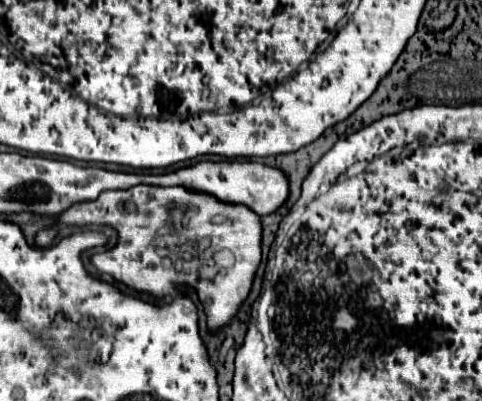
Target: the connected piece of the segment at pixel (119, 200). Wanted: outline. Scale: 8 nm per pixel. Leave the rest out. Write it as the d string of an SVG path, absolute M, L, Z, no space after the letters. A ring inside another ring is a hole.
M138 185L126 191L104 191L96 201L90 203L76 203L68 211L62 213L60 225L110 225L118 231L118 245L108 251L92 257L94 267L110 275L112 279L150 293L154 297L164 297L168 295L176 285L190 285L198 291L198 297L204 305L204 313L208 317L208 327L218 329L222 325L228 325L234 315L238 313L238 307L244 303L244 299L250 293L252 279L256 273L256 267L260 263L260 237L262 237L262 225L260 217L254 215L248 207L242 205L228 205L228 203L218 203L210 195L198 195L192 191L182 191L180 187L146 187ZM220 249L230 249L236 257L232 267L222 267L212 279L204 279L200 275L200 267L204 265L214 265L214 253Z

